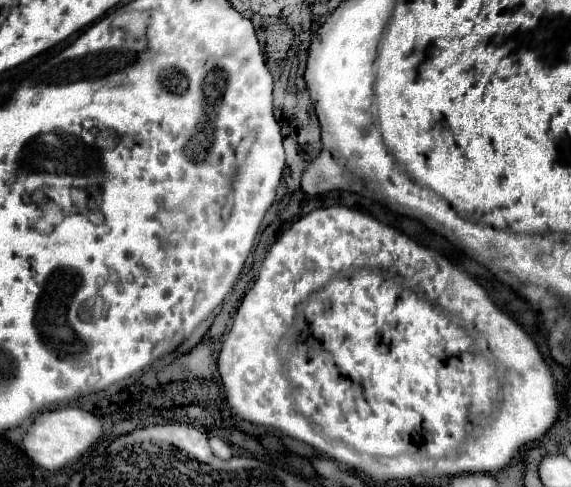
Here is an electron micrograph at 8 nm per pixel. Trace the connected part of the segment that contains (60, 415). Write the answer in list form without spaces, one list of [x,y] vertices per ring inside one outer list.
[[[57,407],[53,411],[45,411],[37,415],[23,437],[23,449],[27,457],[49,471],[57,471],[77,457],[81,457],[97,439],[101,437],[101,423],[89,411],[77,407]]]

